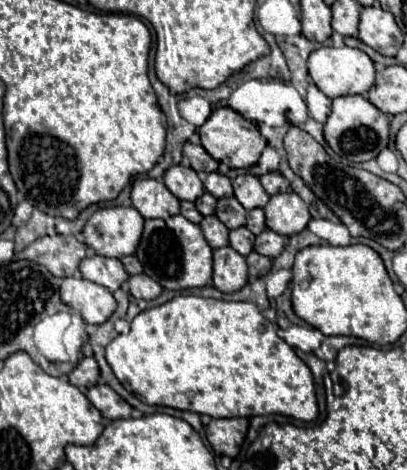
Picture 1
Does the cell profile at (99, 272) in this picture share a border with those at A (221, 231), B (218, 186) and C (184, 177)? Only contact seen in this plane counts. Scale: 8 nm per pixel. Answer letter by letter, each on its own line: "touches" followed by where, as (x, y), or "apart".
A: apart
B: apart
C: apart

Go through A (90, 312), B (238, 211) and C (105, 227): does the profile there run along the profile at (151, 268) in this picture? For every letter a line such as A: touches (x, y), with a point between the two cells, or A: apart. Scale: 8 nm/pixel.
A: apart
B: apart
C: touches (141, 236)

